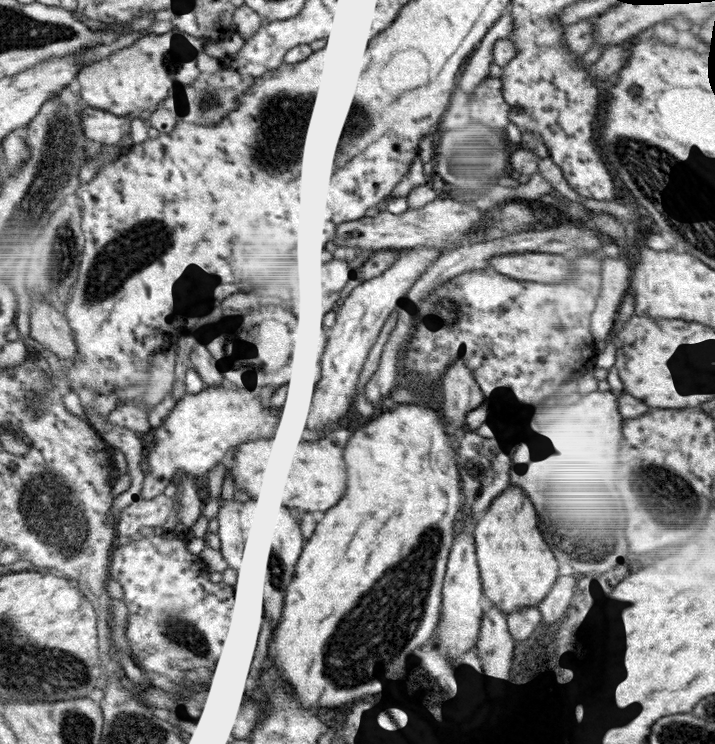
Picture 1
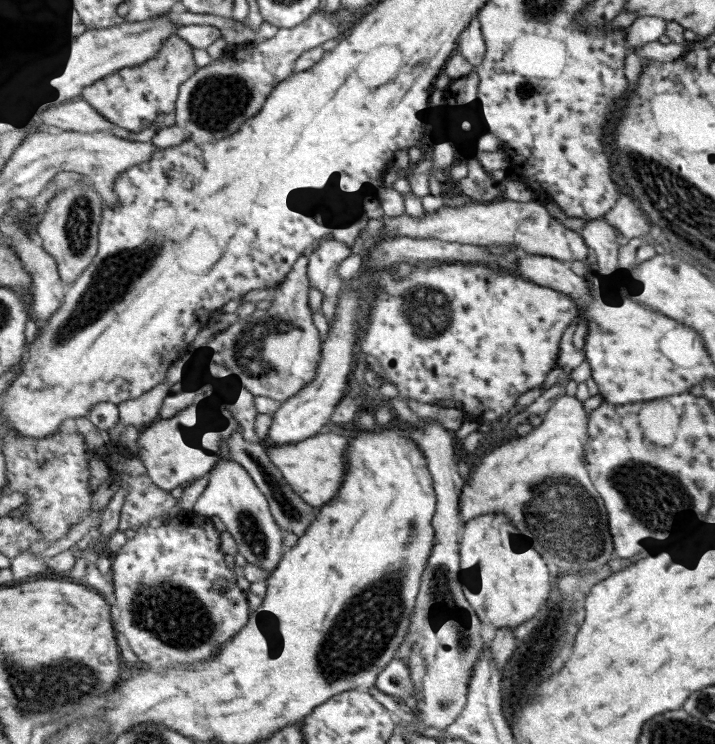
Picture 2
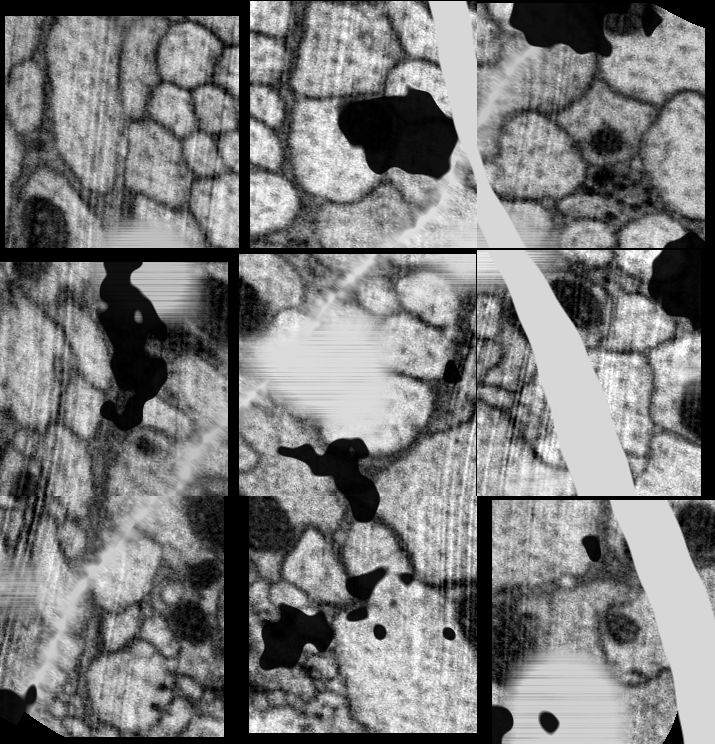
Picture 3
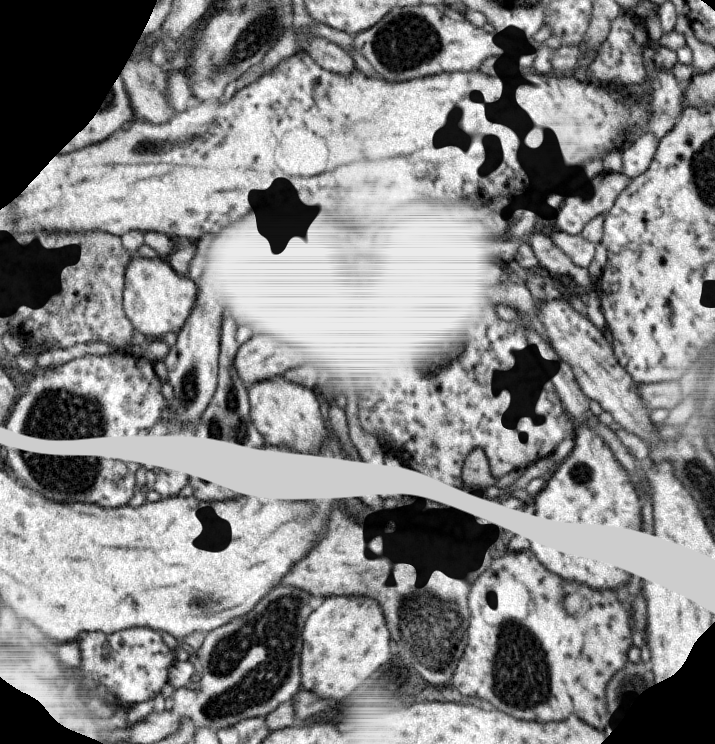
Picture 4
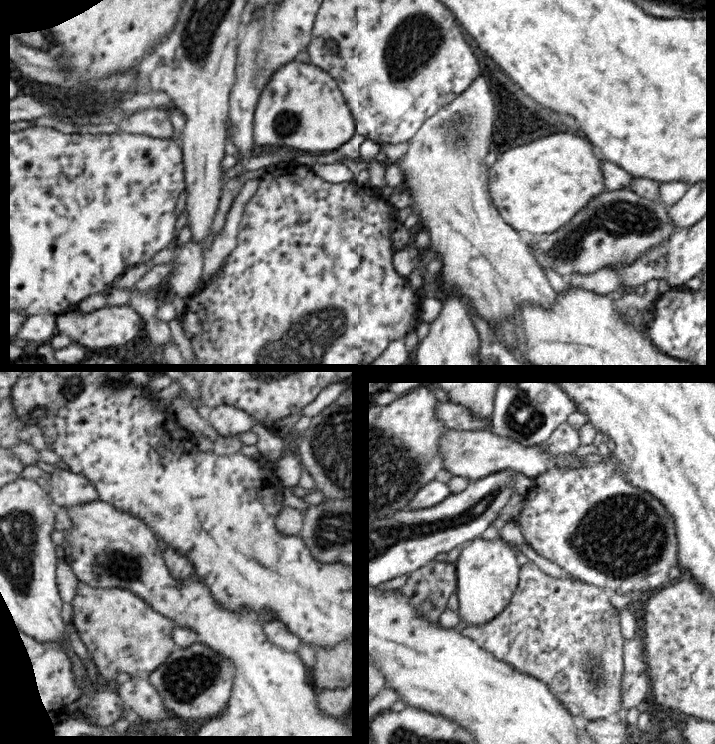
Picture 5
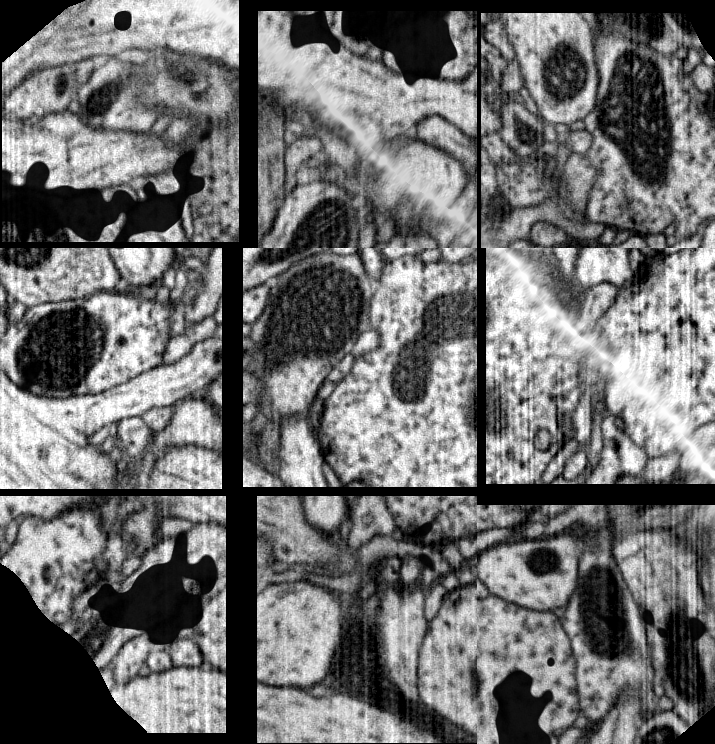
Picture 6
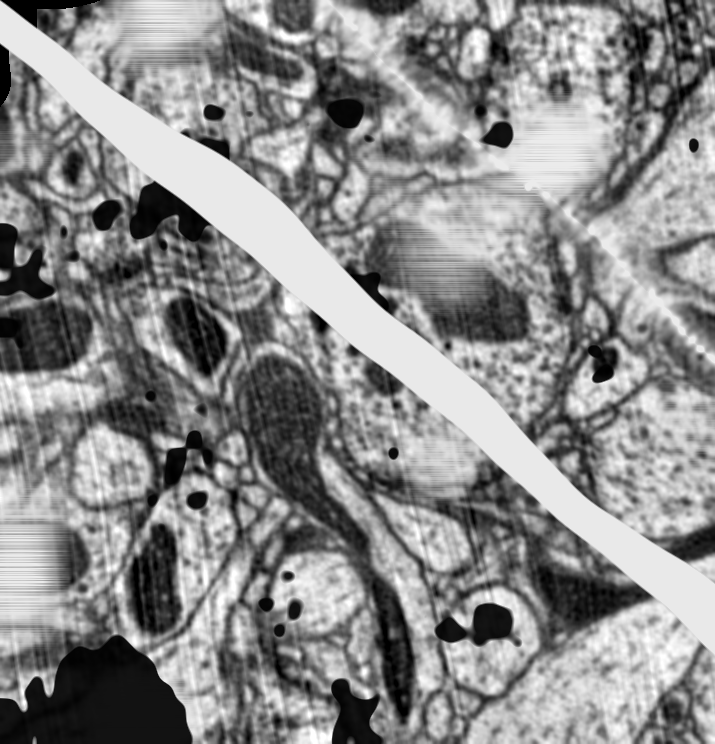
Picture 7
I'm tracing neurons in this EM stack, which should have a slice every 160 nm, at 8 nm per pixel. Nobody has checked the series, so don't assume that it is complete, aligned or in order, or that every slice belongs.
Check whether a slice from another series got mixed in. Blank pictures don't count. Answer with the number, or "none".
3

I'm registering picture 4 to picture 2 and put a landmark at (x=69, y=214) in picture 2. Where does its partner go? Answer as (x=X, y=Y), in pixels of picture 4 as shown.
(x=223, y=55)

